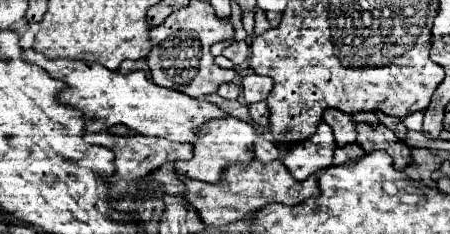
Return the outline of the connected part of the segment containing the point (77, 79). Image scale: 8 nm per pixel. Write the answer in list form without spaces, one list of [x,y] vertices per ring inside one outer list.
[[[34,49],[22,51],[22,59],[28,63],[38,65],[54,79],[60,79],[66,83],[66,89],[58,95],[60,103],[70,105],[78,111],[82,111],[84,129],[90,133],[106,131],[106,125],[126,125],[134,129],[140,135],[150,137],[164,137],[174,143],[192,143],[194,131],[212,119],[226,117],[220,107],[208,103],[206,99],[194,99],[184,93],[178,93],[174,89],[164,89],[146,79],[144,71],[132,71],[132,73],[114,73],[100,63],[88,63],[78,59],[48,59]]]

